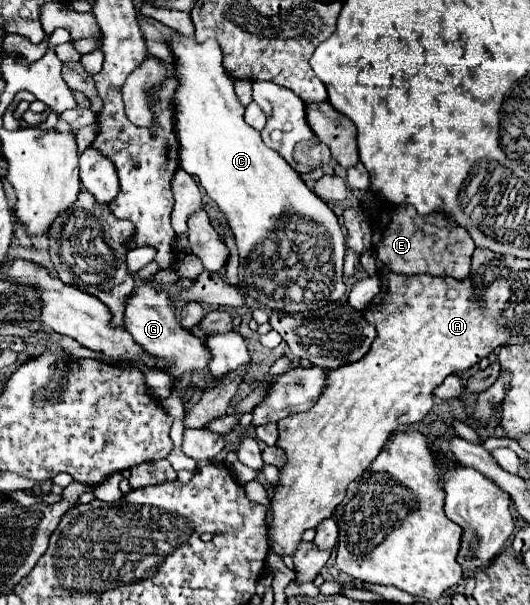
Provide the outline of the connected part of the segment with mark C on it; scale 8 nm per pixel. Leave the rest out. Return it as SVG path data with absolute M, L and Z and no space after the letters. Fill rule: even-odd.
M179 35L171 39L171 47L177 57L175 75L181 81L179 95L175 95L179 103L175 131L179 133L181 167L199 179L199 185L219 205L235 235L241 291L257 303L283 313L309 313L339 301L345 295L343 257L347 245L337 215L301 181L299 173L293 171L275 149L263 143L261 133L243 121L245 107L233 91L233 79L223 71L219 45L215 45L213 39L197 43L193 37Z

